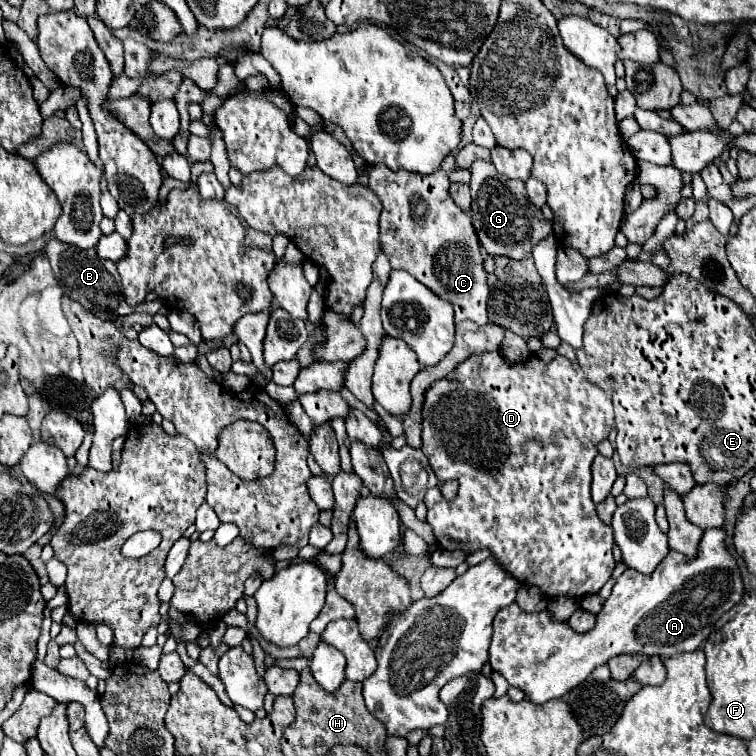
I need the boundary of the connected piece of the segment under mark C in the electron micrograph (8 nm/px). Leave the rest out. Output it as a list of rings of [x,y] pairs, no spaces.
[[[365,164],[363,172],[369,178],[369,188],[379,196],[383,202],[381,210],[381,248],[391,260],[391,268],[405,270],[421,284],[431,288],[437,296],[447,300],[455,308],[455,322],[473,320],[477,324],[487,324],[487,300],[489,300],[489,286],[487,286],[487,272],[483,268],[481,244],[479,236],[475,236],[475,228],[471,218],[451,200],[449,186],[451,180],[443,168],[435,170],[433,174],[413,174],[407,170],[389,170],[385,164]]]

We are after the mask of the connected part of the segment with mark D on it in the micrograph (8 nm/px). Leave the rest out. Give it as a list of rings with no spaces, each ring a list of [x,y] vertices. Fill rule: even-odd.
[[[501,350],[493,352],[483,352],[483,354],[473,354],[447,376],[437,380],[433,386],[425,390],[425,400],[423,400],[423,454],[429,458],[429,464],[439,480],[439,484],[425,494],[425,506],[427,506],[427,522],[433,528],[433,534],[437,538],[437,544],[441,550],[461,550],[465,554],[473,554],[477,550],[489,550],[491,556],[499,562],[499,566],[509,572],[515,580],[521,584],[535,584],[541,588],[543,594],[547,596],[559,596],[567,594],[573,598],[583,598],[585,594],[597,594],[603,584],[611,578],[611,572],[615,568],[613,560],[613,530],[609,524],[605,524],[595,510],[595,504],[591,500],[591,464],[593,458],[599,454],[597,444],[607,440],[611,428],[613,428],[613,404],[611,398],[597,386],[589,384],[585,380],[583,370],[579,368],[577,362],[571,362],[563,356],[555,356],[551,362],[543,362],[537,354],[531,354],[525,362],[511,364]],[[449,480],[459,480],[459,490],[453,500],[443,498],[441,486]]]

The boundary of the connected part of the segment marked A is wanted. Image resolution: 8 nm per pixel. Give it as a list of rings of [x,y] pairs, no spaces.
[[[707,528],[693,558],[671,550],[667,558],[663,558],[663,564],[659,564],[659,568],[655,568],[651,576],[643,576],[641,572],[627,568],[621,578],[617,578],[611,596],[605,600],[603,610],[597,614],[595,628],[585,634],[579,634],[569,628],[567,622],[553,618],[549,610],[529,614],[517,604],[503,608],[493,620],[493,638],[489,648],[491,668],[503,674],[511,686],[523,690],[531,702],[543,704],[553,698],[563,698],[571,688],[585,682],[597,666],[607,664],[619,654],[645,654],[667,658],[675,652],[697,650],[703,640],[707,640],[707,634],[713,632],[715,622],[725,612],[729,612],[729,608],[739,604],[745,594],[743,578],[737,560],[727,546],[727,538],[729,536],[725,528]]]

